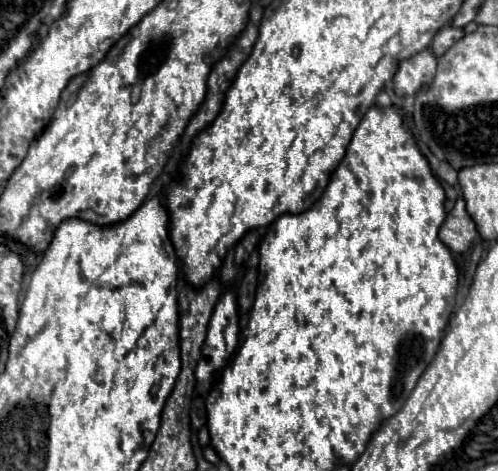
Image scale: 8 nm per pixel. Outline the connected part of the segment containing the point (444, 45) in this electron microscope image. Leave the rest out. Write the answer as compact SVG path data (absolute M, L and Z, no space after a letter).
M445 25L435 37L433 37L433 43L431 43L431 51L437 55L437 57L441 57L455 41L459 41L461 37L463 37L465 33L463 33L463 29L459 29L459 27L453 27L453 25Z

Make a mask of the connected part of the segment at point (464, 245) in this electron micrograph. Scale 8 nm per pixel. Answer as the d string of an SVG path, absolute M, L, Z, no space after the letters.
M459 197L455 201L455 207L451 209L451 213L447 215L445 223L439 229L439 237L441 241L455 253L463 253L469 249L471 241L475 239L477 229L473 219L467 215L465 211L465 201Z

